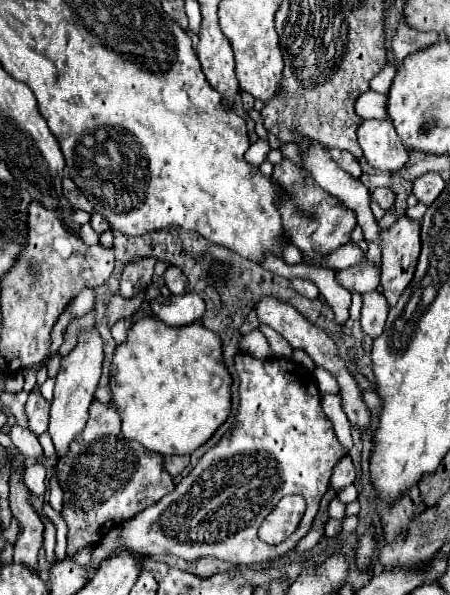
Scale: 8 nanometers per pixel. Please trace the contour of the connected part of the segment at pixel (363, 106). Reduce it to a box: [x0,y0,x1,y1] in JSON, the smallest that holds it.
[355,91,387,121]

